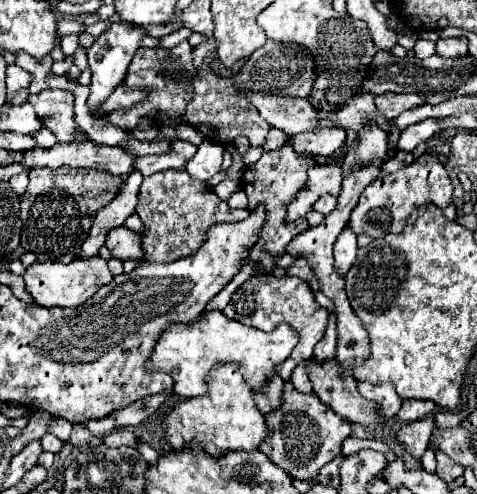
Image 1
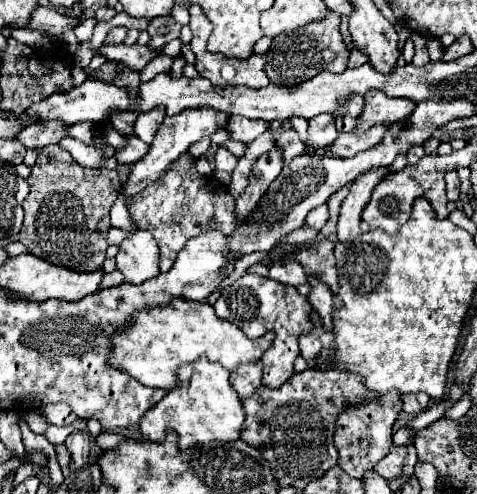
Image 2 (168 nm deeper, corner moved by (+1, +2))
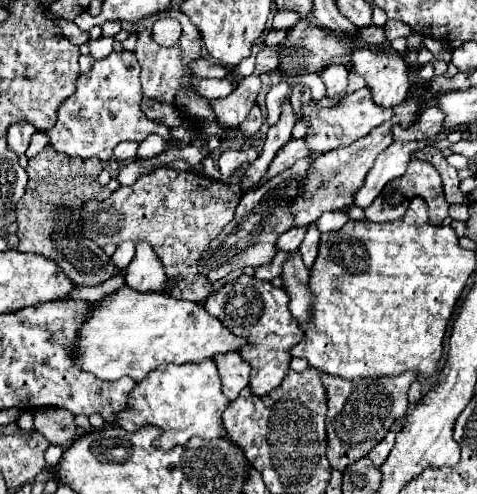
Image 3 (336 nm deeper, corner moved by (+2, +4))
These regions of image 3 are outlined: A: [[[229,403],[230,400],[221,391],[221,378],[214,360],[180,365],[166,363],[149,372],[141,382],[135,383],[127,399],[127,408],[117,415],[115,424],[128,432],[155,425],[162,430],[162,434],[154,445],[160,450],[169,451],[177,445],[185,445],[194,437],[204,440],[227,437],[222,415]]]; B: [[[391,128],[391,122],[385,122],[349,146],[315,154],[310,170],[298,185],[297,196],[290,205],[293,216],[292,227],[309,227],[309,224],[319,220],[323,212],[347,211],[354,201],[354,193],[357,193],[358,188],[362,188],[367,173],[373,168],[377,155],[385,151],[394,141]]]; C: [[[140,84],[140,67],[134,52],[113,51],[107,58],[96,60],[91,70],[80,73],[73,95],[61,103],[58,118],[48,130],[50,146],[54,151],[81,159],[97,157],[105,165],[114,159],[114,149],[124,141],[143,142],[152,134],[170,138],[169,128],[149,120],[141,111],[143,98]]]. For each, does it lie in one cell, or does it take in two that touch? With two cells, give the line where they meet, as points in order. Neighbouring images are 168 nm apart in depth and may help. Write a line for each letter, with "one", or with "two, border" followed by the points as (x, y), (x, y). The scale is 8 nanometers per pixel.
A: one
B: one
C: one

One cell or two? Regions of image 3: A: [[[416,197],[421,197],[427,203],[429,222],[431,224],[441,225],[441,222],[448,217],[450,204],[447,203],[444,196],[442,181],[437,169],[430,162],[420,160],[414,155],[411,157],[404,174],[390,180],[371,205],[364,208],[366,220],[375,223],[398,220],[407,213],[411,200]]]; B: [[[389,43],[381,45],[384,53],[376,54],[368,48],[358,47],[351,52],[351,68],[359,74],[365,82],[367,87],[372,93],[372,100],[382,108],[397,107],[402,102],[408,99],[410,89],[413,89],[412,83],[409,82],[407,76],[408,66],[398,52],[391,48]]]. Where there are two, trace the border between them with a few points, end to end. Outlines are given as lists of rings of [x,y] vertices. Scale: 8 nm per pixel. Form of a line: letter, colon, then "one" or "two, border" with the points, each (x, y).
A: one
B: one

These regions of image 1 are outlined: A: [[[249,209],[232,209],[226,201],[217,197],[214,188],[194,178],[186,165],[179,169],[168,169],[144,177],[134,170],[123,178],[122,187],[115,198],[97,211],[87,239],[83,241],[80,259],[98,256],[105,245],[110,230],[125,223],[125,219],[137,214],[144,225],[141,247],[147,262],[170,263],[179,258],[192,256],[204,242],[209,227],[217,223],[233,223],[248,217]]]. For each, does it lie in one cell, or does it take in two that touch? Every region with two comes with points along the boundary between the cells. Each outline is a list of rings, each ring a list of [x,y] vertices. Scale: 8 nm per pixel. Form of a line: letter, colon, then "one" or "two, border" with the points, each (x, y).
A: two, border (144, 177), (138, 190), (135, 206), (136, 212)

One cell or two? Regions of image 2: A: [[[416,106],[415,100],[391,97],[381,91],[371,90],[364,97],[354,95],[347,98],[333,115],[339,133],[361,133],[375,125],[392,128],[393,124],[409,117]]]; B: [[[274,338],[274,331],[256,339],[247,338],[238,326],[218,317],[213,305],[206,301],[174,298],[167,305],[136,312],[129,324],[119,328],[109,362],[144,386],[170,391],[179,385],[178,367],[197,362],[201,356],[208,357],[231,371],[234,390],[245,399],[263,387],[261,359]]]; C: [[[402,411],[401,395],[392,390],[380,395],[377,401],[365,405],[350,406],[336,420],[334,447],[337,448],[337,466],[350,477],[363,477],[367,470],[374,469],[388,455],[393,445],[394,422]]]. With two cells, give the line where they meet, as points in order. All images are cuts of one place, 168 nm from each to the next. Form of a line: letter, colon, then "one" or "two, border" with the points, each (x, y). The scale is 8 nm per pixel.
A: two, border (364, 97), (364, 104), (354, 127), (355, 130)
B: two, border (260, 361), (240, 364), (230, 370)
C: one

